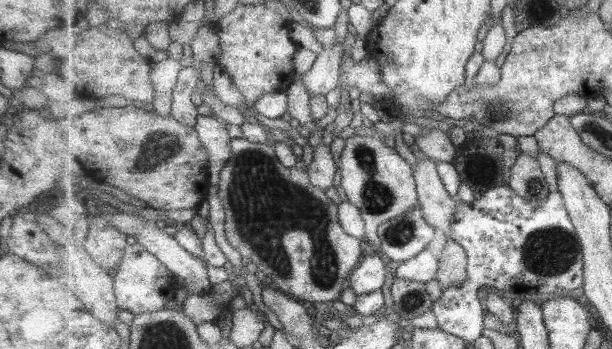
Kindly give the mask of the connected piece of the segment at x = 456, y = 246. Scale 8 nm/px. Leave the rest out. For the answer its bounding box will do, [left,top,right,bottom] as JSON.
[436,238,468,292]

